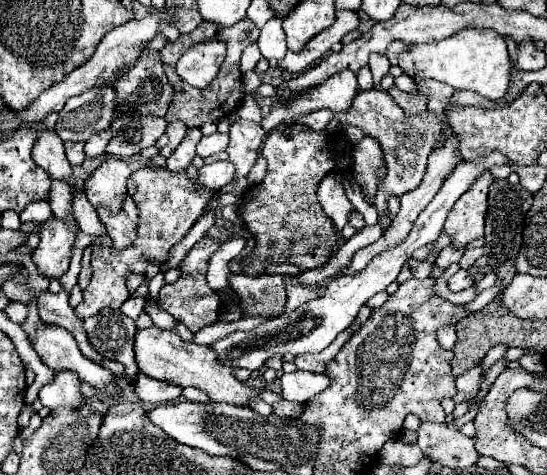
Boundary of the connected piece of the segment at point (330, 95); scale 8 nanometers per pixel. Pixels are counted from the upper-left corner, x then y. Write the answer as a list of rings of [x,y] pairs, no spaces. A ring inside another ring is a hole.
[[[342,71],[342,75],[334,75],[334,79],[326,79],[318,91],[310,91],[310,95],[302,95],[302,99],[290,99],[284,107],[274,107],[270,115],[262,121],[266,133],[270,133],[280,123],[290,123],[300,113],[330,109],[332,113],[348,113],[354,101],[354,91],[358,91],[356,75],[350,71]]]

